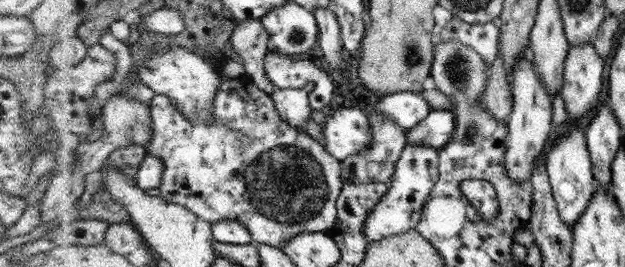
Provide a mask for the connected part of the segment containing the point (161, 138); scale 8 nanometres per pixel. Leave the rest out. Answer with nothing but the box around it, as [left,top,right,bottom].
[147,75,344,247]

